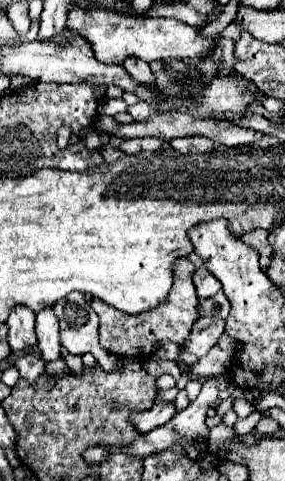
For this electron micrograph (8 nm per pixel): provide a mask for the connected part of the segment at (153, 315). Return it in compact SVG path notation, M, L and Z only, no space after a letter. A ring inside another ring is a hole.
M180 256L174 262L174 272L172 272L174 284L172 284L168 298L164 302L160 302L156 308L150 308L138 316L130 316L126 312L120 312L120 310L112 308L110 304L102 302L100 298L94 298L92 294L84 294L84 298L90 302L94 312L100 316L100 344L102 344L102 348L110 354L116 354L116 356L140 358L140 354L152 354L156 344L162 340L172 340L172 342L182 344L186 340L194 320L198 318L198 312L196 312L198 294L192 284L194 270L196 270L196 266L186 256Z

